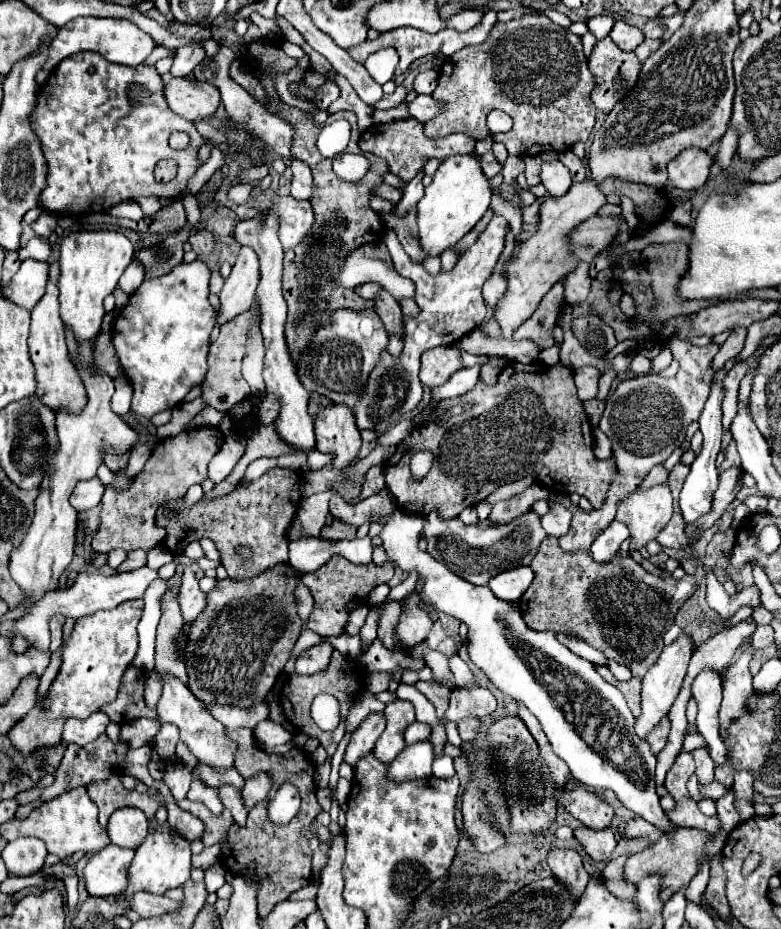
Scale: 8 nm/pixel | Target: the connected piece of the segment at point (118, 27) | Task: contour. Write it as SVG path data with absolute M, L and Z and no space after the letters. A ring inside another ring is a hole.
M76 17L70 23L66 23L66 27L60 29L58 37L52 41L50 51L48 51L48 59L42 65L44 73L52 73L52 69L68 55L78 53L78 51L98 51L104 59L112 61L112 63L120 63L120 65L130 65L130 67L138 67L154 49L156 43L152 41L152 37L148 33L144 33L142 29L138 29L134 23L126 21L126 19L100 19L100 17Z

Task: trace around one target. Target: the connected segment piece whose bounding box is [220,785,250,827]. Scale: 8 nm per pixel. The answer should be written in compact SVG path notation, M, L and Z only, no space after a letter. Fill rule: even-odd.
M224 785L224 787L220 787L220 797L222 797L224 807L234 815L234 821L244 827L250 809L244 807L244 799L242 799L240 791L236 787L232 787L232 785Z

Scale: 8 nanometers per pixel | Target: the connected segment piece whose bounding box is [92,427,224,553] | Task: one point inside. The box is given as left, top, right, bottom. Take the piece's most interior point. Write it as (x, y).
(128, 519)

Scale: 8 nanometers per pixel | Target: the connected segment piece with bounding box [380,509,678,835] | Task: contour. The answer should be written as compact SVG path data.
M396 509L386 521L380 537L392 563L408 573L412 569L418 571L416 591L422 599L434 609L468 625L470 659L502 693L522 701L536 715L554 753L566 761L570 773L578 781L594 789L612 789L636 815L644 817L666 835L674 835L678 825L666 817L656 793L656 755L648 741L636 735L636 719L628 709L624 695L612 683L604 681L590 661L574 655L566 645L558 643L552 631L528 629L520 611L512 609L512 605L502 599L496 599L488 587L478 587L460 579L448 567L436 563L426 551L420 551L420 533L422 517Z

